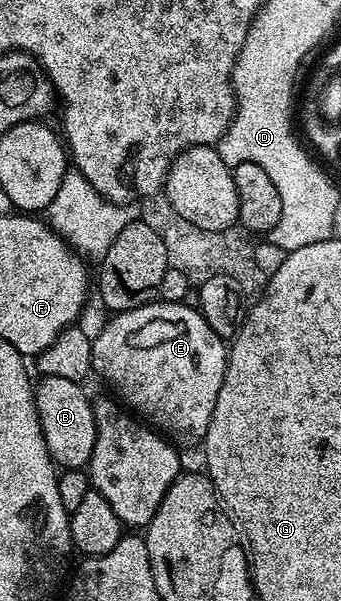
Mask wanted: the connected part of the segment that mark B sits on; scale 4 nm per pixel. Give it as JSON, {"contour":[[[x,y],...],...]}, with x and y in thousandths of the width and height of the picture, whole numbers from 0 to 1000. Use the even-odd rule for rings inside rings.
{"contour":[[[126,627],[117,636],[117,641],[111,636],[100,642],[103,676],[150,765],[176,782],[243,780],[264,775],[273,737],[284,737],[279,676],[270,662],[255,662],[246,642],[229,634]]]}

